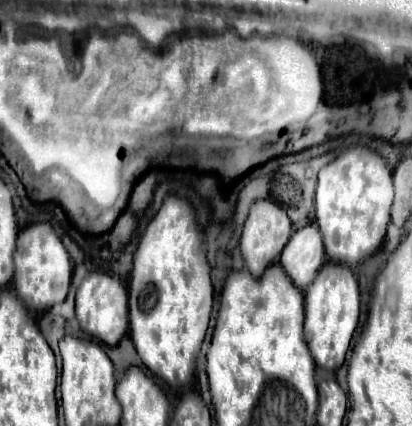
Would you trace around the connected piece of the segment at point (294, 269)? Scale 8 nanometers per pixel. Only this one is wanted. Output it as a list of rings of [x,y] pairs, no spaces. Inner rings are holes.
[[[315,224],[295,230],[285,250],[281,252],[281,266],[299,290],[305,290],[313,282],[317,270],[325,262],[325,248]]]

